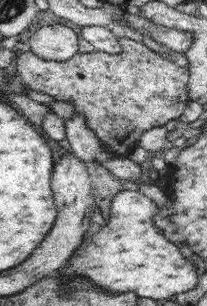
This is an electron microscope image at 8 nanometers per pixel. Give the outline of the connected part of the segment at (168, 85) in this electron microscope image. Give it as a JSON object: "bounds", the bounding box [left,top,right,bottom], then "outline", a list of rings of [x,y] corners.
{"bounds":[16,41,190,157],"outline":[[[119,41],[122,48],[115,54],[94,51],[77,53],[66,61],[44,61],[29,51],[18,56],[16,62],[24,85],[46,93],[56,103],[70,103],[75,115],[83,115],[101,147],[108,147],[109,155],[127,157],[145,131],[164,127],[184,113],[190,101],[190,72],[136,41]]]}

